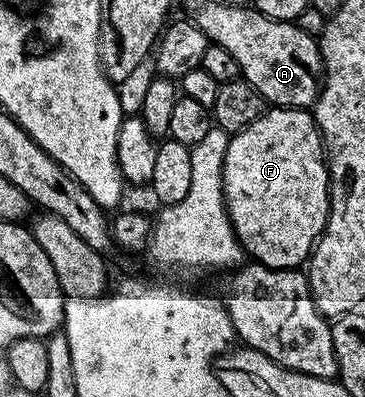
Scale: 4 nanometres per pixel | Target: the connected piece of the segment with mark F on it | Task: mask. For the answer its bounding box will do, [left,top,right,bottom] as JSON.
[222,106,330,269]

